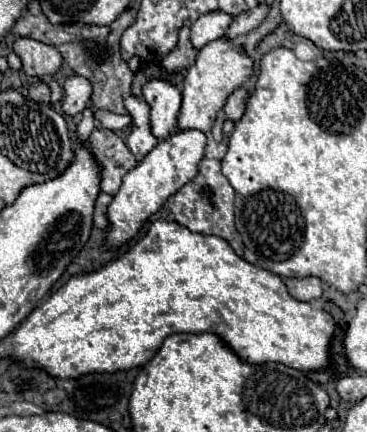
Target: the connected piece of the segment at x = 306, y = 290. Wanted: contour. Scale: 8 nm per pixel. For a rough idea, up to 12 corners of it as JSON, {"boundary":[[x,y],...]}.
{"boundary":[[286,278],[288,292],[302,302],[322,296],[320,278]]}

